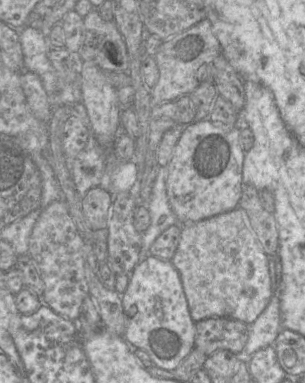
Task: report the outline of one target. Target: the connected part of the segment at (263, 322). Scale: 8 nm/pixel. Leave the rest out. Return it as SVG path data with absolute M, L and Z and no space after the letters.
M272 295L264 311L248 325L249 336L243 350L243 357L251 357L258 350L273 346L281 329L280 299L279 296Z

